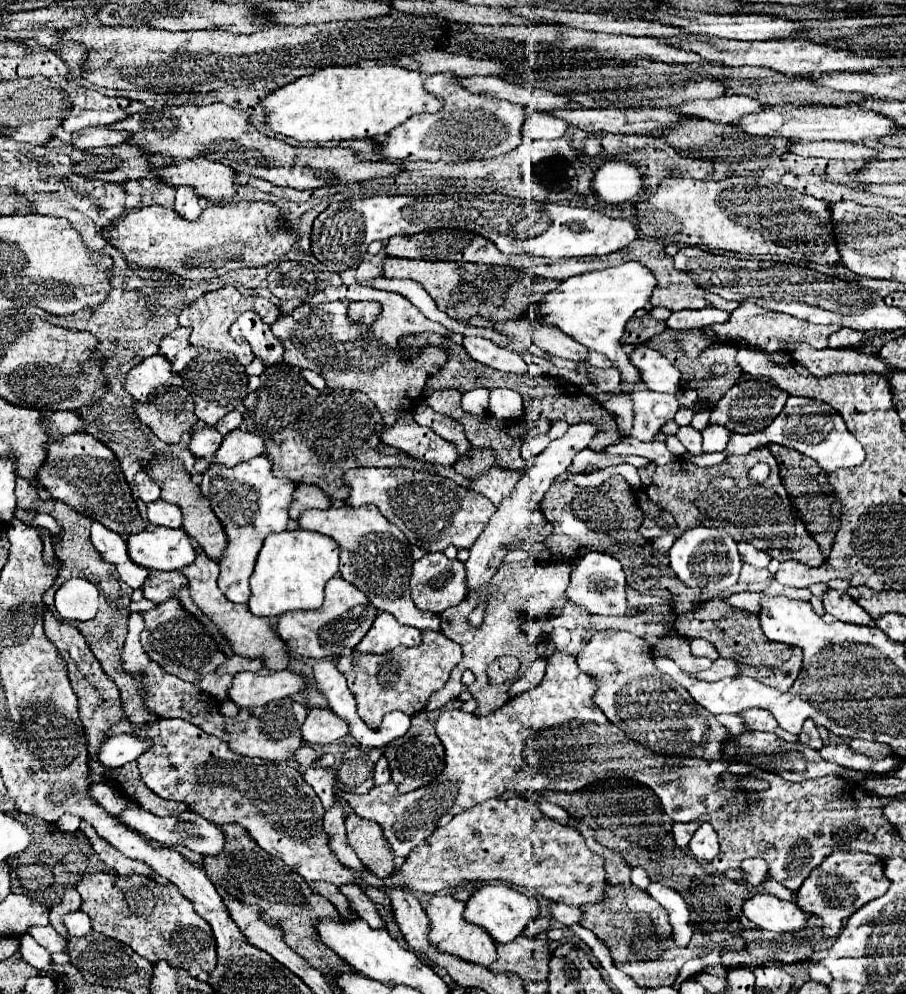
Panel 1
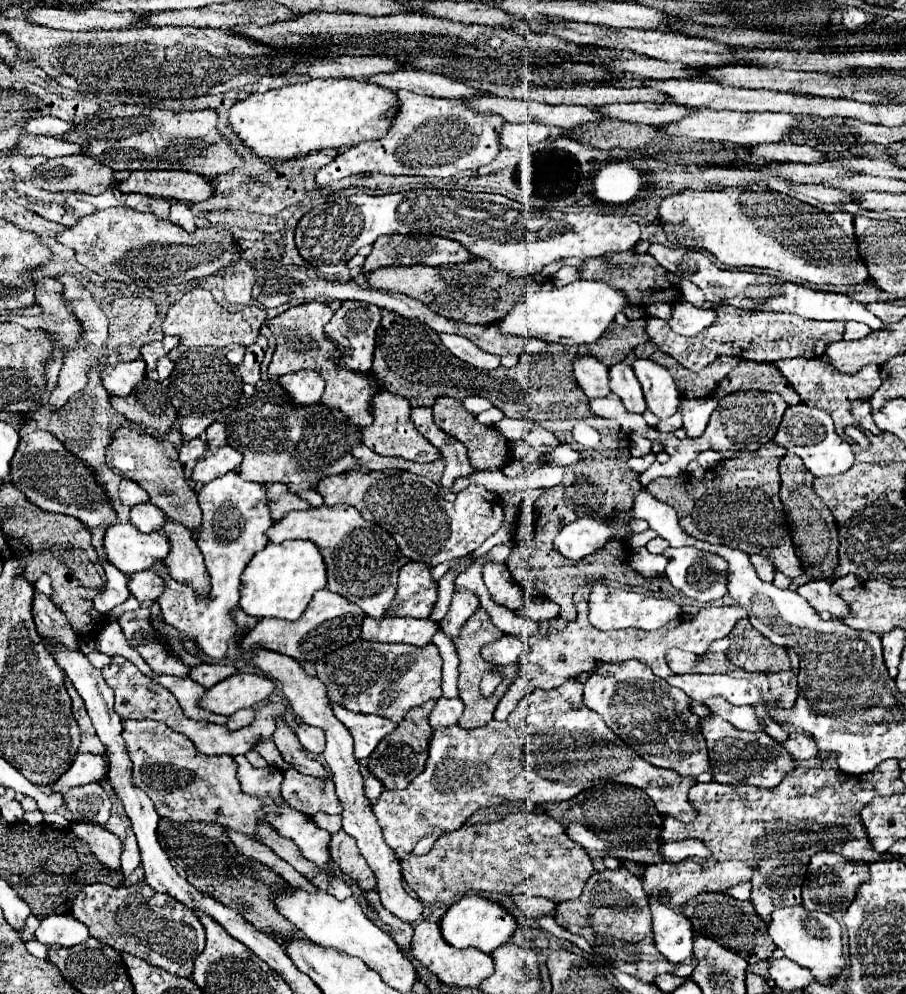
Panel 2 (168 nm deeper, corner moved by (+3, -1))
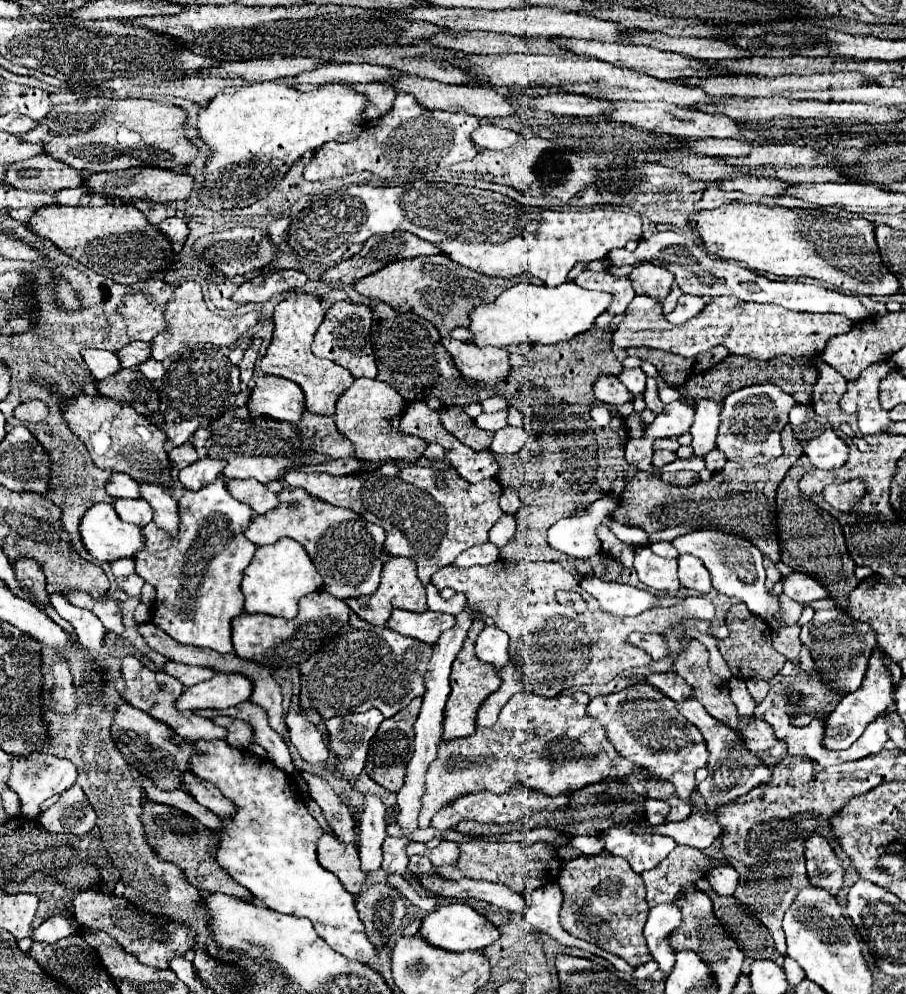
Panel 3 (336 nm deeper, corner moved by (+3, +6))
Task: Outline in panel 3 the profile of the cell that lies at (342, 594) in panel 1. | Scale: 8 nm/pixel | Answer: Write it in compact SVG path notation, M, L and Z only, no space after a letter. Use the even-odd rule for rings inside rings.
M314 591L300 599L300 611L294 619L272 617L272 615L250 615L242 613L232 619L232 643L238 657L258 661L260 665L282 669L304 663L324 643L330 641L344 625L348 625L350 607L344 599L330 595L328 591Z

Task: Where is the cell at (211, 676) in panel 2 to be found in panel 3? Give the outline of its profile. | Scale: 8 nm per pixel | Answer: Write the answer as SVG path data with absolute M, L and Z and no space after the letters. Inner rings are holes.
M168 661L164 665L164 671L168 675L176 677L184 687L192 687L192 685L198 685L202 681L208 681L216 673L214 669L196 667L196 665L184 665L184 663L174 663L174 661Z

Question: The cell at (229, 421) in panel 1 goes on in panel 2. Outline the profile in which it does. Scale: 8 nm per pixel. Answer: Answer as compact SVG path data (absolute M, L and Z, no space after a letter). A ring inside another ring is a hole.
M216 422L216 424L212 424L212 428L208 428L206 444L208 444L208 448L214 448L214 450L226 444L226 428L224 428L224 424Z

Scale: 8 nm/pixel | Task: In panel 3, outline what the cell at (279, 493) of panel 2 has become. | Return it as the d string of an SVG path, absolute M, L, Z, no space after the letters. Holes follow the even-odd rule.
M232 479L232 481L228 481L228 491L238 501L244 501L246 505L250 505L256 515L264 515L264 513L276 509L276 505L280 505L278 495L256 479L244 479L244 481Z

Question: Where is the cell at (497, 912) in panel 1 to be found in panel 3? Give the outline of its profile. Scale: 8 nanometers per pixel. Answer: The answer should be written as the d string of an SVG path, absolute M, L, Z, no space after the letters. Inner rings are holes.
M448 903L444 907L434 909L422 919L420 935L430 941L432 945L448 951L482 951L484 947L492 945L498 937L500 931L494 923L490 923L482 913L472 909L468 903Z

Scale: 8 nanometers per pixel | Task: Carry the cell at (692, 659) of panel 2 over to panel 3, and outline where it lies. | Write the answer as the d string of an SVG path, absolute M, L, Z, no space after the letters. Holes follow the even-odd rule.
M632 633L632 637L628 641L634 641L634 645L640 645L656 661L668 657L668 641L666 641L664 635L640 635L640 633Z

